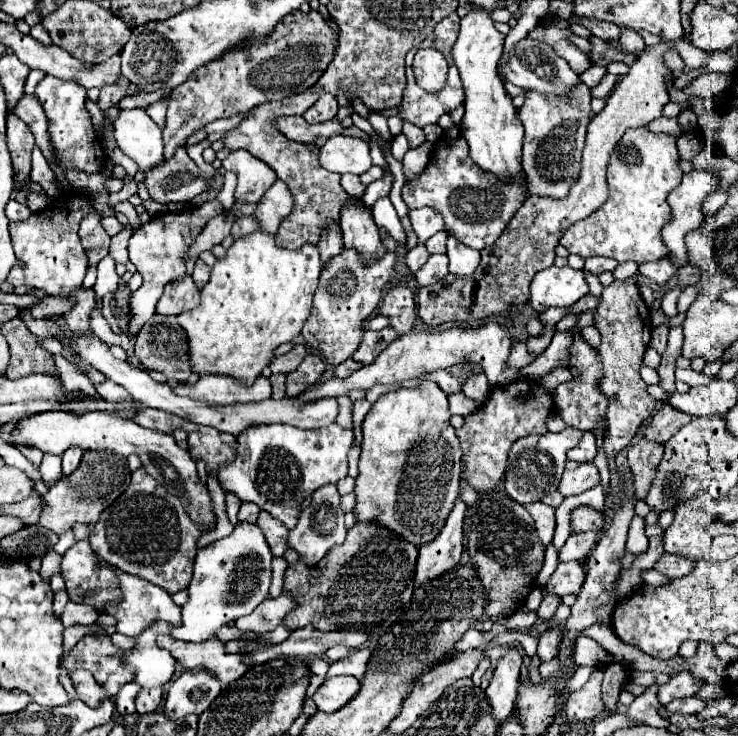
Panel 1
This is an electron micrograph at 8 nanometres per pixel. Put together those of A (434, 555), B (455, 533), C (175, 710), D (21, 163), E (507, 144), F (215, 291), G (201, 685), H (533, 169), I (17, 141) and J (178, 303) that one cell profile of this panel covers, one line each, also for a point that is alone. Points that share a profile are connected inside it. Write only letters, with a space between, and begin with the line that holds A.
A B
C G
D I
E
F
H
J

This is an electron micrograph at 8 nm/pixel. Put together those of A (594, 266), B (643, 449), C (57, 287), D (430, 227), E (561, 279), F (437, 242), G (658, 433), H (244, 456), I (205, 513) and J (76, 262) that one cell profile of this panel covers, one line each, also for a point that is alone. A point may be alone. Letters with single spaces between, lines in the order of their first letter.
A
B
C J
D
E
F
G
H
I

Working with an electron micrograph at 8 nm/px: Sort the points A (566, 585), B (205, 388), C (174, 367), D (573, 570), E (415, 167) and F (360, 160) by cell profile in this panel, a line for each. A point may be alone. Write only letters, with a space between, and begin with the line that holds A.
A D
B
C
E
F

